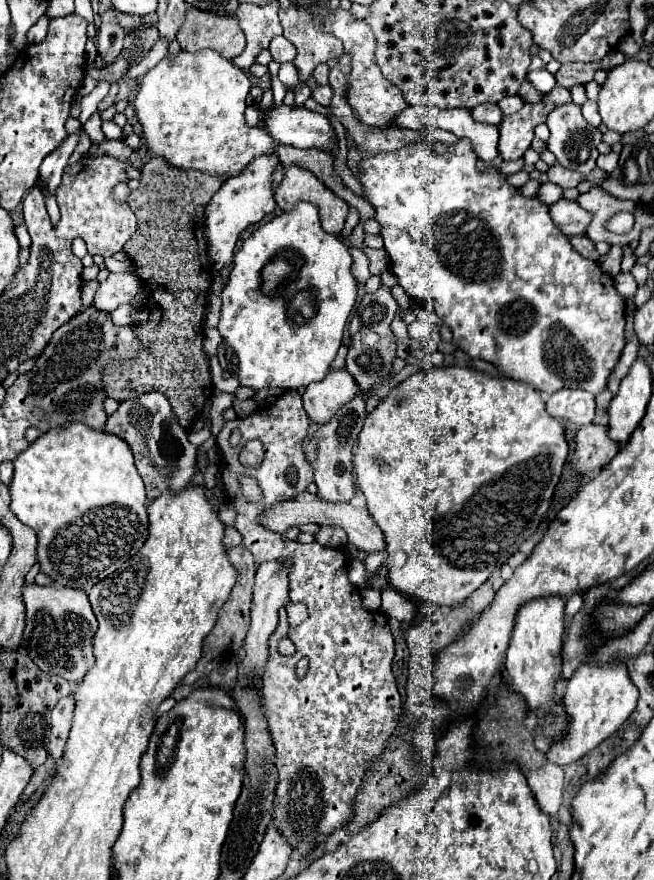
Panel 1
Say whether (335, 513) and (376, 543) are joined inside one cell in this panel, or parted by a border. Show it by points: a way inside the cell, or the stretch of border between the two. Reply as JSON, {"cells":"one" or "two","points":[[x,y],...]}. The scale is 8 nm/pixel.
{"cells":"one","points":[[374,538]]}

